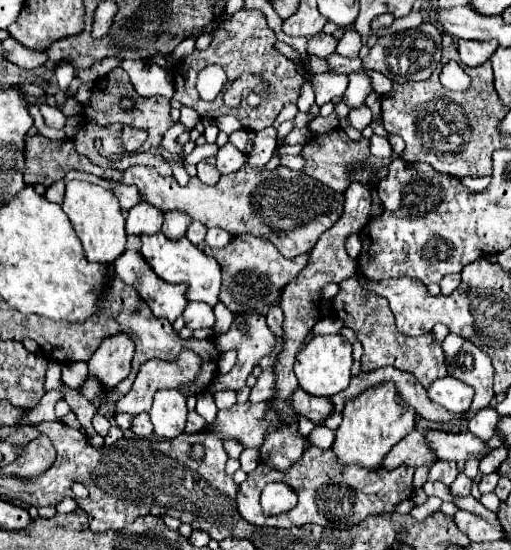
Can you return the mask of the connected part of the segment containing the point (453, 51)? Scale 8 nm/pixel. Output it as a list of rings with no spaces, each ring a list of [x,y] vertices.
[[[443,35],[443,61],[441,61],[441,65],[445,65],[451,59],[457,61],[457,63],[461,63],[459,61],[459,55],[457,55],[457,45],[453,43],[453,37]]]

